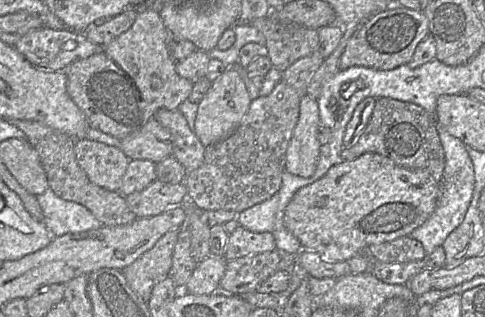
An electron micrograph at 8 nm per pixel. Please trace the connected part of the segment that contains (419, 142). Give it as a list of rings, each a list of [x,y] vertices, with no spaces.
[[[386,97],[375,99],[364,131],[354,146],[341,151],[341,160],[354,160],[364,153],[378,153],[398,166],[426,170],[436,182],[440,182],[445,168],[445,155],[435,116],[414,103]]]

